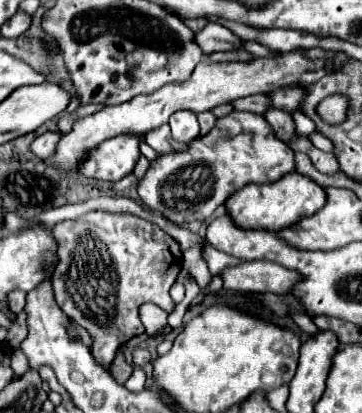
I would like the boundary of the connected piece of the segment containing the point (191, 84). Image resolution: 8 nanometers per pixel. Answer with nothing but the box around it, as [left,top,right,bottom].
[45,51,331,173]

